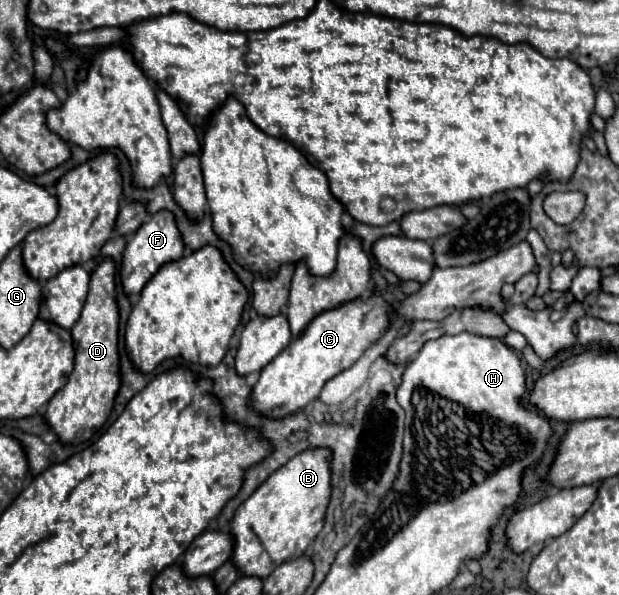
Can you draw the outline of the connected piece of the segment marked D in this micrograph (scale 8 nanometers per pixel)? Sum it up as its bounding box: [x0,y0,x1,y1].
[46,258,120,444]

